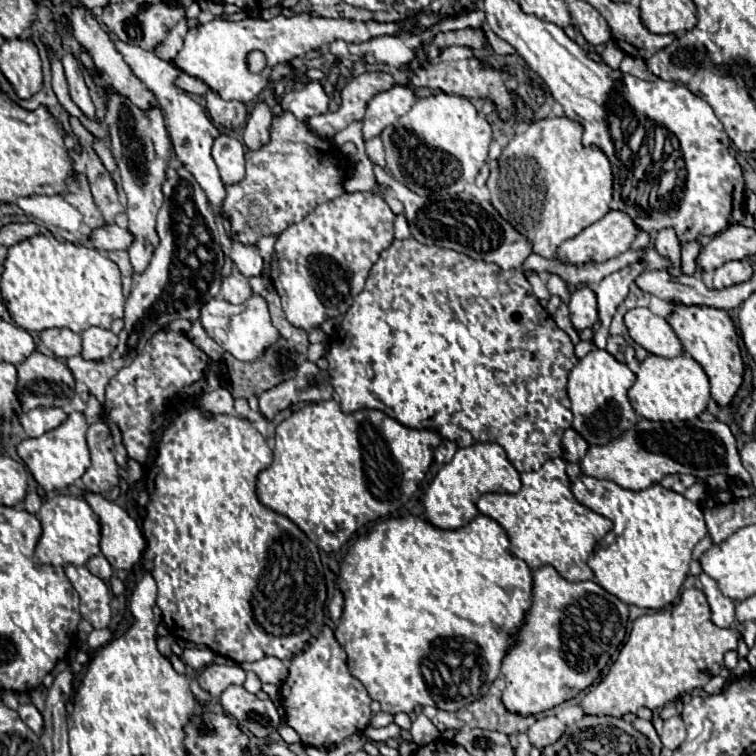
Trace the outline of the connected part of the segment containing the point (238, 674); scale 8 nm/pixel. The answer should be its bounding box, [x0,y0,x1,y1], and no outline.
[198,665,246,697]

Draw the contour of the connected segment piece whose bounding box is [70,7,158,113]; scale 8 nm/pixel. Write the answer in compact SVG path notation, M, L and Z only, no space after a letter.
M74 7L72 9L72 15L70 15L70 21L72 21L72 29L74 29L74 37L78 39L78 43L90 51L96 67L106 75L106 79L110 79L110 85L114 87L114 91L118 91L122 97L130 99L132 105L136 105L138 109L142 109L144 113L148 113L152 107L158 107L156 103L156 95L134 75L134 71L130 69L130 65L124 61L122 53L114 47L114 43L110 41L106 29L90 15L90 11L82 9L82 7Z

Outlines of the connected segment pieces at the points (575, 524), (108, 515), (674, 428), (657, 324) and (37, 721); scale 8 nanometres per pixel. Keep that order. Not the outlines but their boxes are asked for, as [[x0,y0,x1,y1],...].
[[476,459,612,581],[84,493,146,569],[580,419,750,491],[624,307,682,357],[18,703,44,733]]

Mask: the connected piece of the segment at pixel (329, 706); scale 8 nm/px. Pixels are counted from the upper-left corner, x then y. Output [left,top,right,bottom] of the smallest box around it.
[282,625,372,751]

